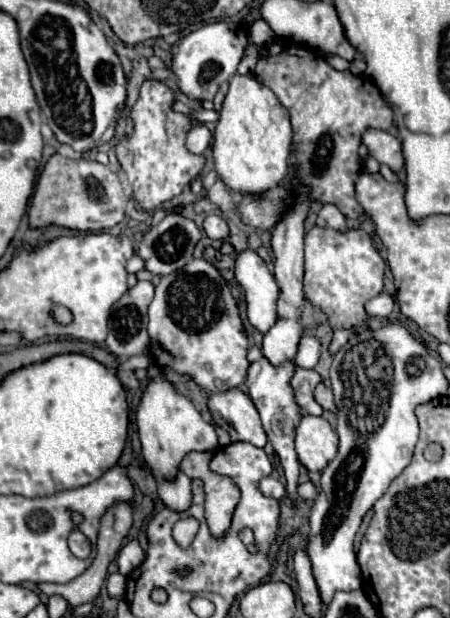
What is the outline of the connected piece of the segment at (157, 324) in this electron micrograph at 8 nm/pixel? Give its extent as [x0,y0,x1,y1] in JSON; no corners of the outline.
[148,259,248,393]

